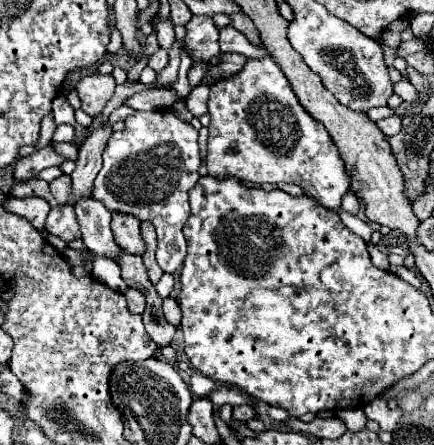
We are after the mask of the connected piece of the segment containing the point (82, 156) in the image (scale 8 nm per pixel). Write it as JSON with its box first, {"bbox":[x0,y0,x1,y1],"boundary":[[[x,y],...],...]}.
{"bbox":[68,125,112,205],"boundary":[[[104,125],[82,143],[78,159],[76,159],[76,169],[70,175],[72,177],[72,197],[68,199],[70,205],[74,205],[80,197],[84,197],[92,191],[90,187],[102,167],[102,151],[104,151],[110,135],[112,135],[112,129],[108,129]]]}

